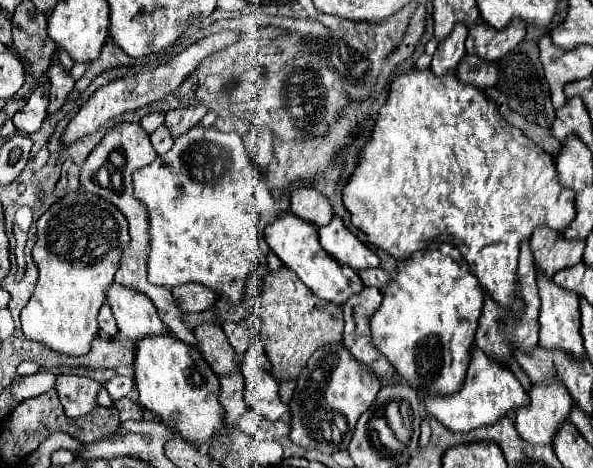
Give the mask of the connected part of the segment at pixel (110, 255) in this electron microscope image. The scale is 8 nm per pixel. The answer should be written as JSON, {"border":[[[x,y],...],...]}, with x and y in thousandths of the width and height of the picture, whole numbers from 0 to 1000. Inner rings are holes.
{"border":[[[116,410],[62,470],[56,556],[66,577],[62,611],[35,662],[39,714],[93,752],[140,761],[164,718],[164,671],[180,641],[177,615],[191,603],[207,526],[218,521],[214,466],[170,419]]]}

